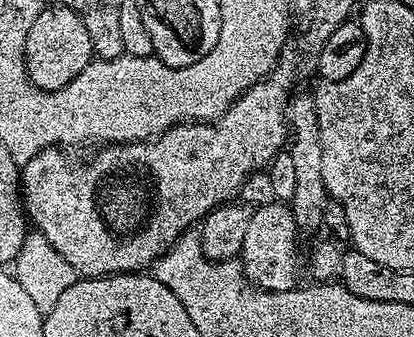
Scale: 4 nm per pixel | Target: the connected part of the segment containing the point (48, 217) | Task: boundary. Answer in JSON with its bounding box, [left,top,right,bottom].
[21,46,304,278]

